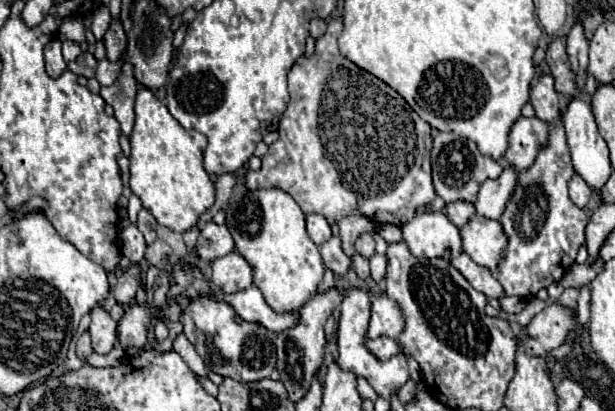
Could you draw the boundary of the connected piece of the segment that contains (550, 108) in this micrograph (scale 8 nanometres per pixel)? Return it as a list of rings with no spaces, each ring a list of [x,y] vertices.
[[[542,76],[530,92],[530,104],[536,110],[536,118],[552,124],[560,116],[560,98],[554,90],[554,78]]]

